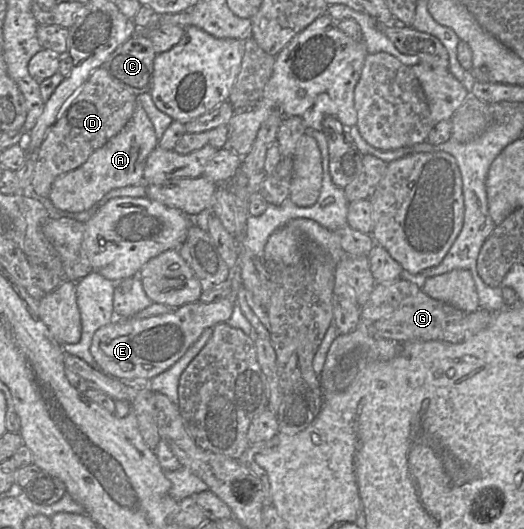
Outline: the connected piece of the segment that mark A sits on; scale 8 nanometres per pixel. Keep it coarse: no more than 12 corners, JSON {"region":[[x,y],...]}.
{"region":[[137,102],[118,134],[55,179],[59,210],[91,208],[113,189],[143,183],[157,146]]}

